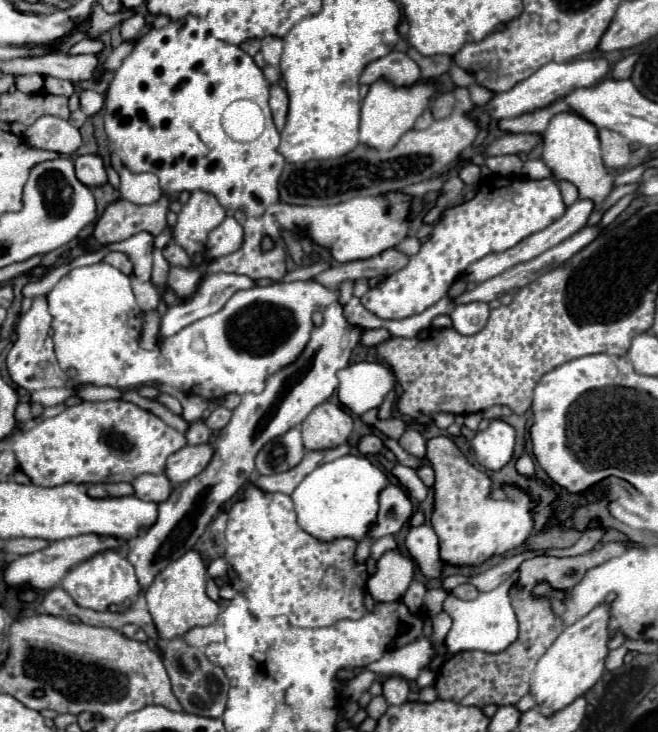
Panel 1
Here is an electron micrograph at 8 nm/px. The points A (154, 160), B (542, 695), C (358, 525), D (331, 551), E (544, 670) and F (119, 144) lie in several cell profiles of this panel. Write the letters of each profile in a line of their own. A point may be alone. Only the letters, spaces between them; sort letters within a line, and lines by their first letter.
A F
B E
C
D

